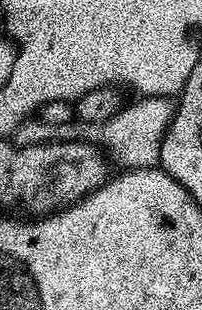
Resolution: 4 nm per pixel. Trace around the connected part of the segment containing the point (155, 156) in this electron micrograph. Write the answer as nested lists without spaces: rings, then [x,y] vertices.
[[[147,96],[129,101],[107,122],[91,123],[74,119],[69,122],[73,137],[100,146],[114,165],[133,171],[156,167],[160,163],[163,138],[170,128],[176,112],[176,101],[167,96]]]

